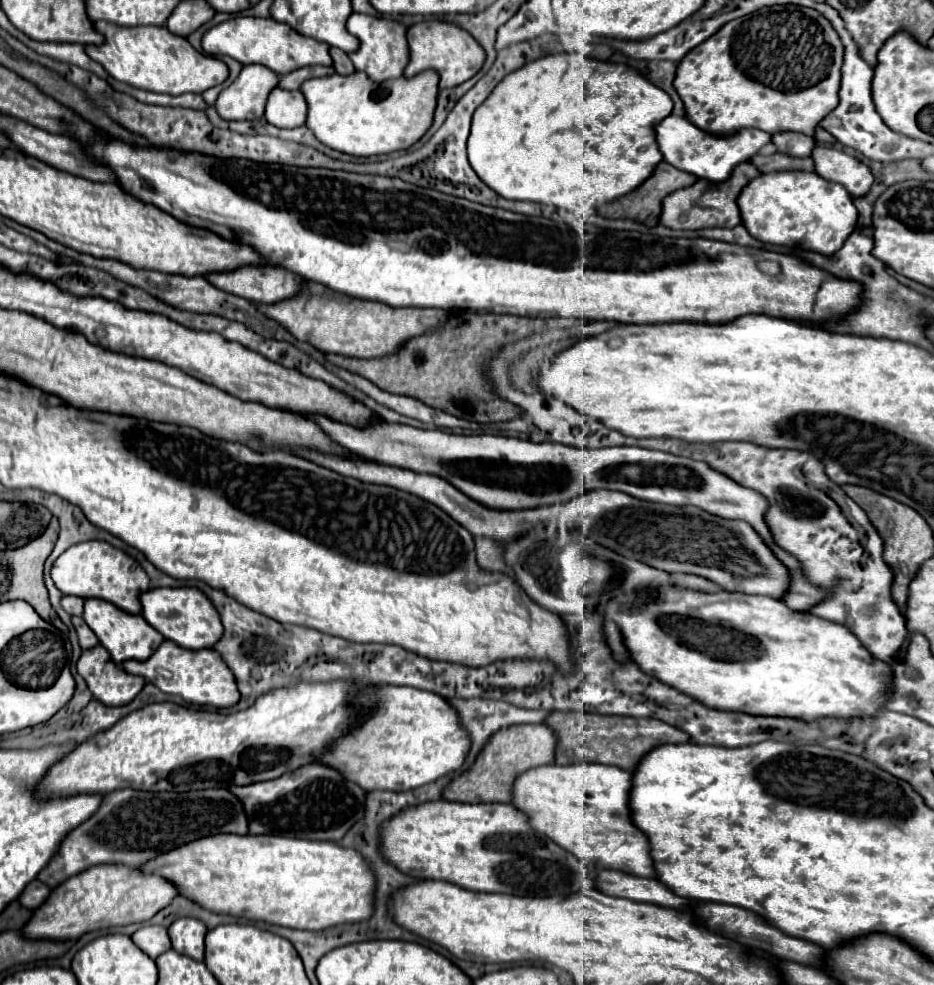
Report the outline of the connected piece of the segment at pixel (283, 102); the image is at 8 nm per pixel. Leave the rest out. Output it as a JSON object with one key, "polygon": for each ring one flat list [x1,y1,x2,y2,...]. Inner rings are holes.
{"polygon":[[271,90,267,98,265,118,277,128,297,128,305,124,307,104,301,90]]}

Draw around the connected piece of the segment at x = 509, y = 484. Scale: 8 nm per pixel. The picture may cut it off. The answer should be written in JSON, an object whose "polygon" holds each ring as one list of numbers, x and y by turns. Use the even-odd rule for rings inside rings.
{"polygon":[[303,414,307,420,315,422,333,442,347,448,349,452,363,456,367,460,383,462,397,468,407,468,421,474,433,474,449,484,453,484,463,494,481,502,483,506,497,510,525,510,569,502,593,488,617,490,631,494,633,498,643,498,647,502,671,504,671,506,699,506,709,514,727,520,743,520,749,522,755,532,767,542,771,552,781,558,787,570,795,572,795,580,789,584,787,594,783,594,783,602,797,610,805,612,815,602,823,600,823,590,811,586,803,574,795,558,791,558,785,550,775,546,773,536,763,520,767,510,767,500,749,488,739,486,725,474,711,470,705,462,697,462,691,458,643,450,631,446,609,446,609,448,575,448,563,446,555,442,529,442,507,436,493,434,477,434,477,436,459,436,447,434,439,430,419,430,405,424,391,424,385,420,369,422,365,428,357,428,351,424,337,422,323,414]]}

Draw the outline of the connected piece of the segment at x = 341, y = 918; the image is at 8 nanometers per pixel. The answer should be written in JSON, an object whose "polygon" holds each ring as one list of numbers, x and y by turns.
{"polygon":[[217,834,199,838,171,852,157,856,147,862,143,872,159,874,179,886,179,894,191,898,203,908,217,914,245,916,249,920,263,920,297,930,325,930,337,924,365,922,375,910,375,872,367,866,367,858,357,850,343,848,327,840,303,840,287,836,239,836,239,834]]}

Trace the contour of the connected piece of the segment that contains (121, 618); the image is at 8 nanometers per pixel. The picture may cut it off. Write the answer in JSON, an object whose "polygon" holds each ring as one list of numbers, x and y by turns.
{"polygon":[[101,598,85,600,83,620,95,632,95,636,101,642,101,646,107,648,107,652,113,658,113,662,117,662,117,664,121,664,125,660,147,660,159,648,159,644,165,640,155,628,151,628,143,620,143,616,135,616,135,614,123,612,115,604,107,602,107,600,101,600]]}

